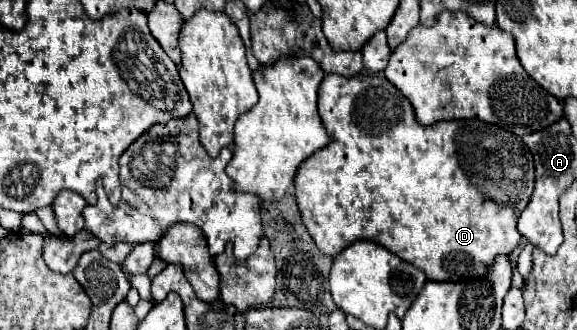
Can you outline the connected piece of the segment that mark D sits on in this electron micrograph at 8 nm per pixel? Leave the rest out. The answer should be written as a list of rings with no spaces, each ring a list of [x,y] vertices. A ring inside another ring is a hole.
[[[327,75],[319,87],[319,115],[327,127],[331,143],[323,151],[309,157],[299,167],[299,171],[295,175],[295,197],[297,197],[301,219],[307,227],[307,231],[311,233],[319,251],[323,251],[325,255],[335,257],[335,255],[339,255],[339,251],[343,251],[343,247],[351,245],[353,241],[367,239],[367,241],[375,241],[375,243],[387,247],[391,253],[399,255],[403,261],[419,267],[427,275],[429,281],[457,283],[457,281],[485,277],[487,271],[491,269],[491,263],[495,263],[495,257],[499,257],[499,255],[509,257],[511,251],[515,247],[519,247],[521,233],[517,231],[517,219],[519,219],[521,211],[527,207],[531,193],[533,193],[533,185],[535,185],[533,155],[519,135],[513,135],[513,133],[501,129],[499,125],[483,123],[477,119],[439,121],[435,125],[425,127],[415,119],[409,99],[395,85],[391,85],[383,75],[355,75],[355,79],[343,79],[341,75]]]

